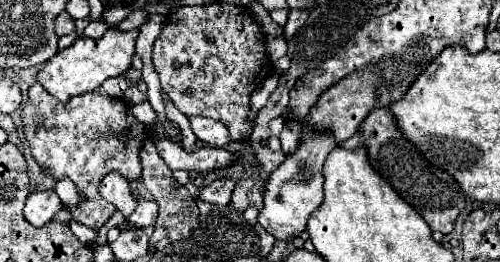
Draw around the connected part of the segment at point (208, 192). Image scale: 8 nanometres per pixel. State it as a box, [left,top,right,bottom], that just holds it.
[200,179,234,207]

